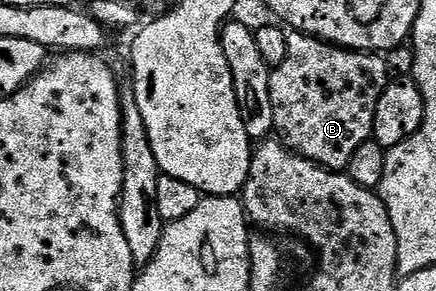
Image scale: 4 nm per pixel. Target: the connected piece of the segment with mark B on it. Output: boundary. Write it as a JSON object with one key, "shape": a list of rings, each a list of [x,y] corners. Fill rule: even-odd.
{"shape":[[[291,31],[284,62],[270,73],[270,101],[277,139],[296,156],[342,172],[360,142],[374,134],[376,102],[391,80],[385,59],[373,52],[356,52],[327,44],[315,36]]]}

